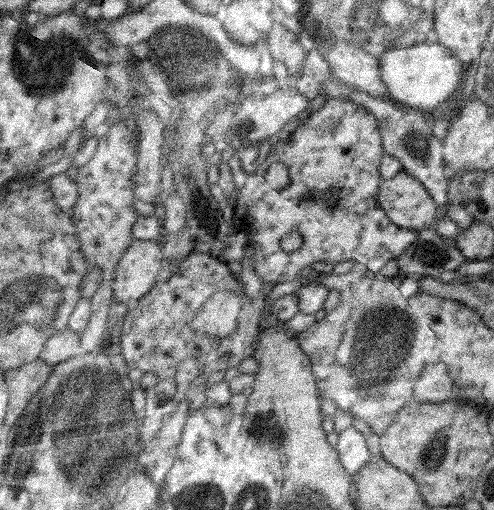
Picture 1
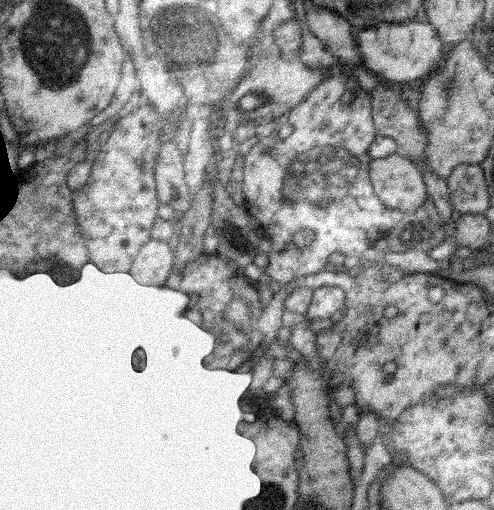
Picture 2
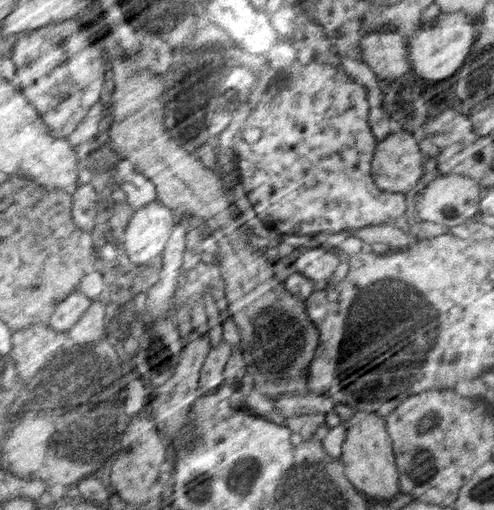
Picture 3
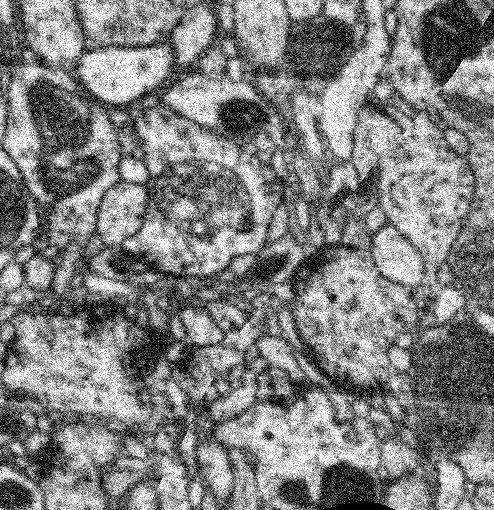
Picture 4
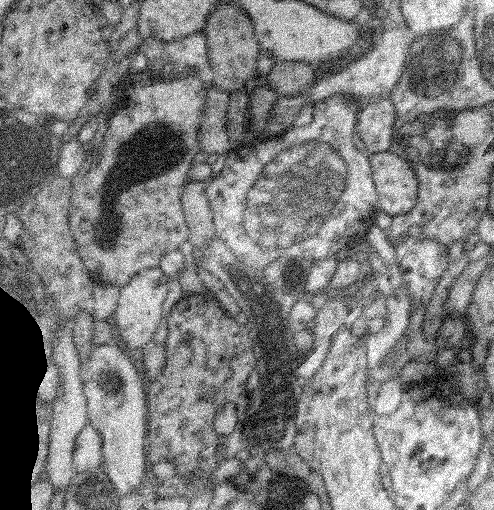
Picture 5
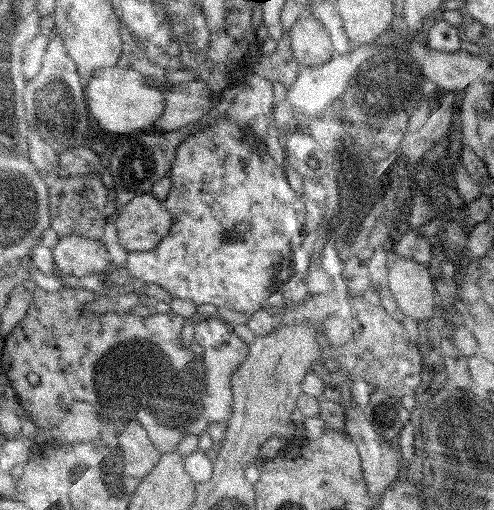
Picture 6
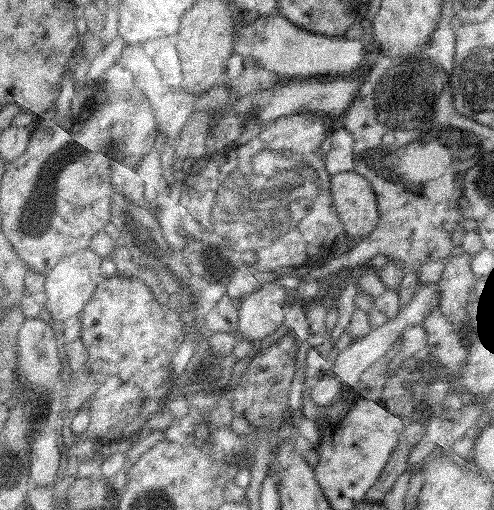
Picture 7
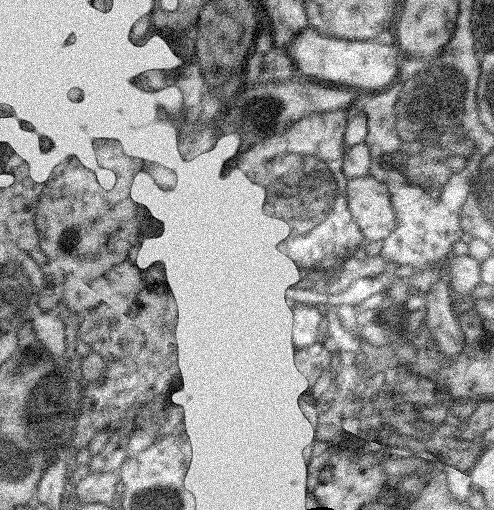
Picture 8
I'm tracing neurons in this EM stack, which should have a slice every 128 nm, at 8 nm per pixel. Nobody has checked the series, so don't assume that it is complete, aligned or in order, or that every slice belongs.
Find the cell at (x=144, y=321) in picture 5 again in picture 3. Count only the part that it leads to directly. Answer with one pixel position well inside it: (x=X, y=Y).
(x=145, y=235)

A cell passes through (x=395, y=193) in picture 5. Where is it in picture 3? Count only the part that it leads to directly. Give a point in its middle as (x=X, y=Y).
(x=395, y=166)

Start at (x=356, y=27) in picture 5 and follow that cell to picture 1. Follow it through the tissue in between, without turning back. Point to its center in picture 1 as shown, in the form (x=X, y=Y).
(x=419, y=77)

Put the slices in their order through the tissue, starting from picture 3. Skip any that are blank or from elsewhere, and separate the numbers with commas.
3, 6, 1, 2, 4, 8, 7, 5

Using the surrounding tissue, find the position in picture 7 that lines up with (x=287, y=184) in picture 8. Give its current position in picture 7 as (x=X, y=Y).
(x=272, y=181)

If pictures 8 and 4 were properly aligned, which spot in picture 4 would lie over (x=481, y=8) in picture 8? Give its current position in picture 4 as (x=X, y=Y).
(x=4, y=19)

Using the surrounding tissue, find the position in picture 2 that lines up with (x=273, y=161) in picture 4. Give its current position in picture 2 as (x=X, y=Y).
(x=240, y=147)

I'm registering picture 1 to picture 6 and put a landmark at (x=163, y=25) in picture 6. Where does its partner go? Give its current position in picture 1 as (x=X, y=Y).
(x=398, y=0)

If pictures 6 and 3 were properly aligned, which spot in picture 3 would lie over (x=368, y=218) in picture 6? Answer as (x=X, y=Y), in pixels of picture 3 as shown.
(x=195, y=173)

